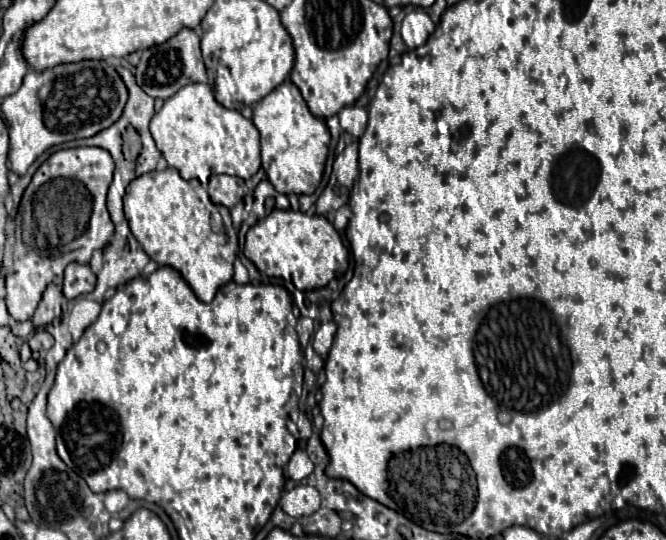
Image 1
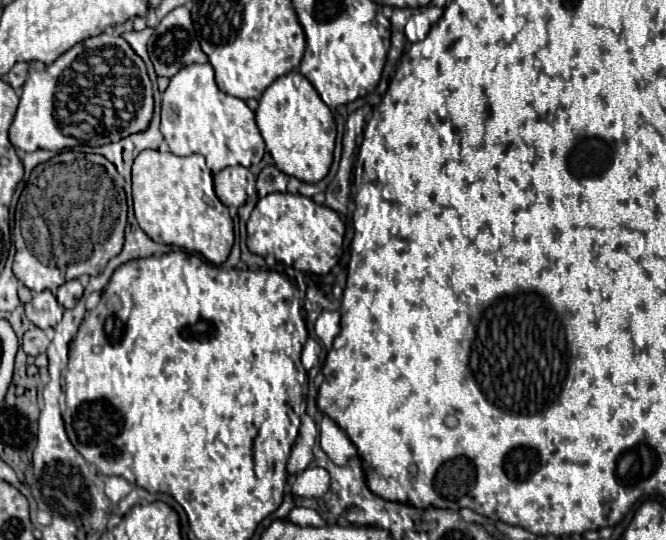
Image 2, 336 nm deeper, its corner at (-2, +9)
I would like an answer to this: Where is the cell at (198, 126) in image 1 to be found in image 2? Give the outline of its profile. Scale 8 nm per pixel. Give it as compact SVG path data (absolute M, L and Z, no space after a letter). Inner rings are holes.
M210 63L186 65L170 79L162 95L160 131L174 155L200 153L206 157L212 173L230 165L258 165L264 157L264 139L256 127L254 111L250 111L242 99L218 89Z

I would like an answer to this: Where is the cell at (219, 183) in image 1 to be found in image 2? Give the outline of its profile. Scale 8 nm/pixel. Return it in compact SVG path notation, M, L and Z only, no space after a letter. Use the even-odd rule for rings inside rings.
M242 165L222 169L214 175L214 191L224 205L240 207L247 201L247 179L255 179L250 170Z

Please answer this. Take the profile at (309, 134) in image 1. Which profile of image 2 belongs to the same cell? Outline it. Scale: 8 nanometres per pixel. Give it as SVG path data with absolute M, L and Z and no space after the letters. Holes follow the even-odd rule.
M292 71L278 77L260 97L256 123L266 141L266 151L282 173L304 183L318 183L328 175L336 141L336 123L332 111L318 99L318 93L304 75Z

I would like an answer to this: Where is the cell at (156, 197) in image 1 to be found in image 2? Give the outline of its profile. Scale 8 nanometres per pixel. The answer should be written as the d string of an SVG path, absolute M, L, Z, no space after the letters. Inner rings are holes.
M142 151L132 165L132 199L134 199L134 213L138 225L156 243L174 245L190 253L200 253L206 261L214 265L222 265L228 259L235 241L233 220L228 207L216 197L213 173L208 169L202 155L178 157L174 153Z

